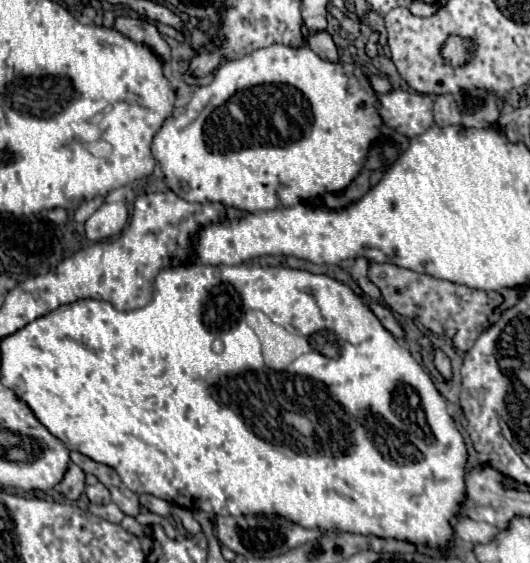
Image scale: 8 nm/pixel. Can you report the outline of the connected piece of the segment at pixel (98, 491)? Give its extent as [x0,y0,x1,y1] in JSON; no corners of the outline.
[86,482,110,504]

